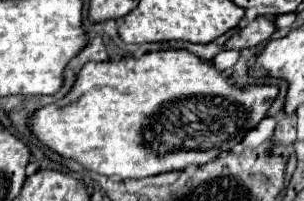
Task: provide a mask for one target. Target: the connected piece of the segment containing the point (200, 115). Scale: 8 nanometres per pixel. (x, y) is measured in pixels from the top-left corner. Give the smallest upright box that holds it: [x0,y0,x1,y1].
[29,49,277,179]

